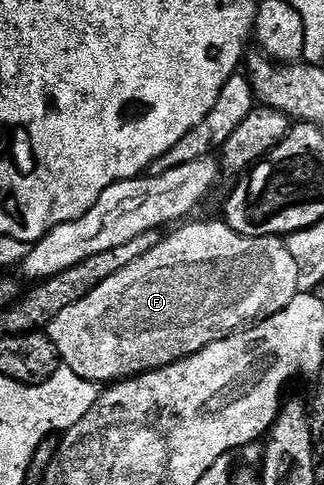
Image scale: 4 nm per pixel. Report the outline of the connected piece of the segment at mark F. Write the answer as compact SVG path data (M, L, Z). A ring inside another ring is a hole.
M223 221L188 223L170 230L170 235L166 234L151 253L139 257L139 261L131 261L127 269L119 269L107 281L95 285L87 297L75 301L75 305L67 305L59 317L50 321L47 334L64 366L98 385L146 375L279 313L298 295L299 267L284 238L243 237Z

